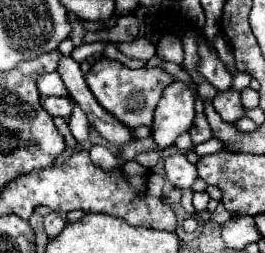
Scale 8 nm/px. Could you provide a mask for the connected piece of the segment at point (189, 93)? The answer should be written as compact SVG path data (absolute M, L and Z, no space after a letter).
M175 81L163 91L153 123L153 137L161 149L173 145L173 141L193 125L195 89L195 85L189 87L181 81Z

